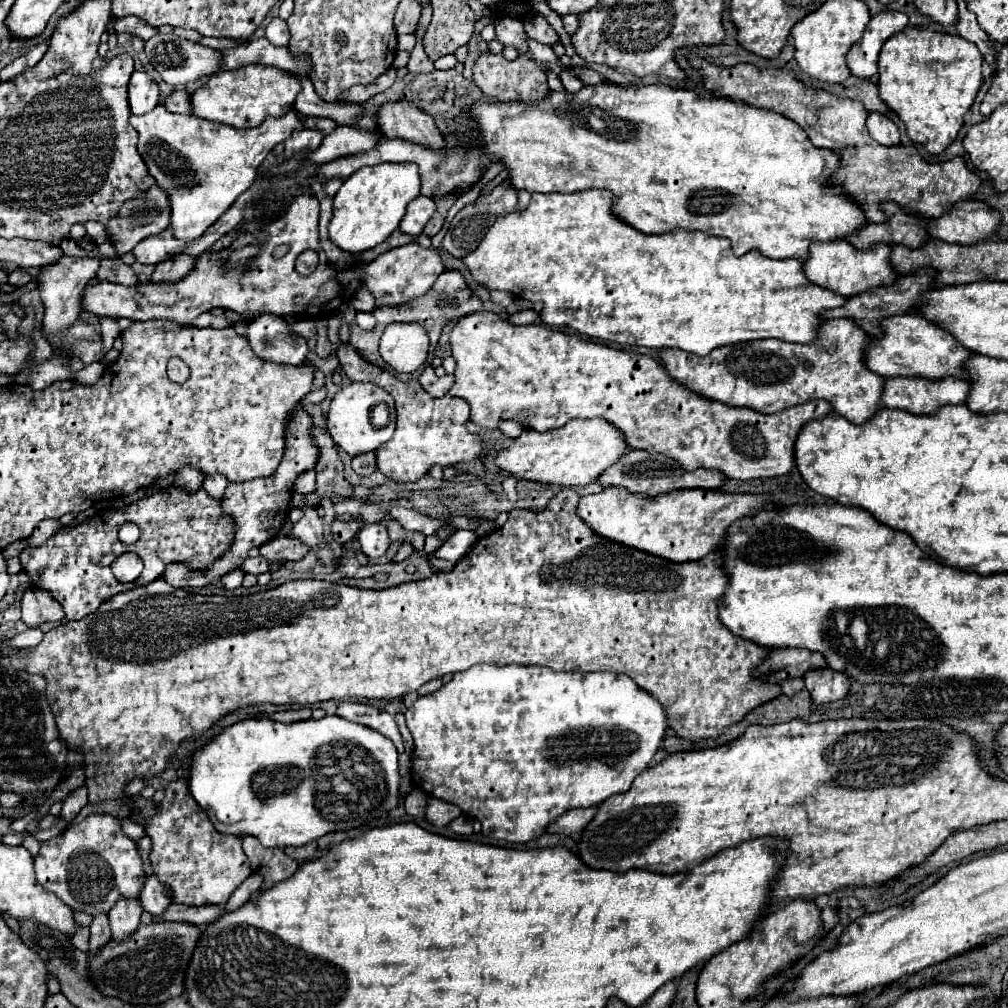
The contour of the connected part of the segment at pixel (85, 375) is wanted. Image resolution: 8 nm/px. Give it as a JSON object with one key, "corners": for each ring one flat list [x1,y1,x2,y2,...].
{"corners":[[92,362,84,370,78,370,74,380,80,382,80,384,96,384,100,380,102,372,104,372,104,366,100,362]]}

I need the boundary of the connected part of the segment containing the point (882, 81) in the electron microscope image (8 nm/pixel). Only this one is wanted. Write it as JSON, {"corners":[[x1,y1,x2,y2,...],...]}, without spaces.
{"corners":[[908,26,882,46,878,76,880,98,904,122,908,138,938,156,956,140,962,118,976,100,982,86,982,54,960,36]]}

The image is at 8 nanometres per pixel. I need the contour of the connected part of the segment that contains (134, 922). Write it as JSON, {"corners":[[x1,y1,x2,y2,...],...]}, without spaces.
{"corners":[[126,896,118,898,114,908,108,912,112,938,122,940,128,934,132,934,140,924,140,914,142,914,142,906,138,898,126,898]]}

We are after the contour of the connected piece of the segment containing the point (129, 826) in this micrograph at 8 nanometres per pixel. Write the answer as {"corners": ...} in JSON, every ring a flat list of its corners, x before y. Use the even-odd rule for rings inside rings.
{"corners":[[128,818,122,820,122,828,124,828,124,832,126,832,132,840,140,840,140,838,144,836,144,828,138,826,138,824,134,824,134,822,130,822]]}

